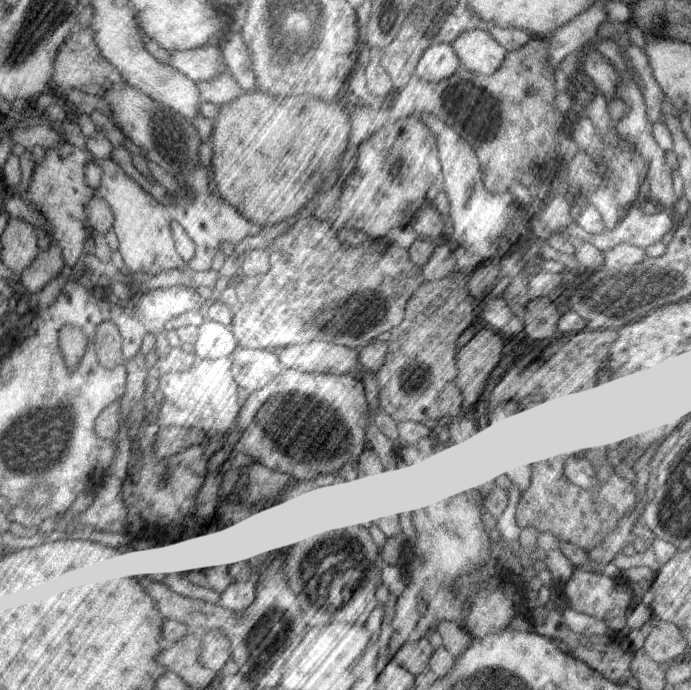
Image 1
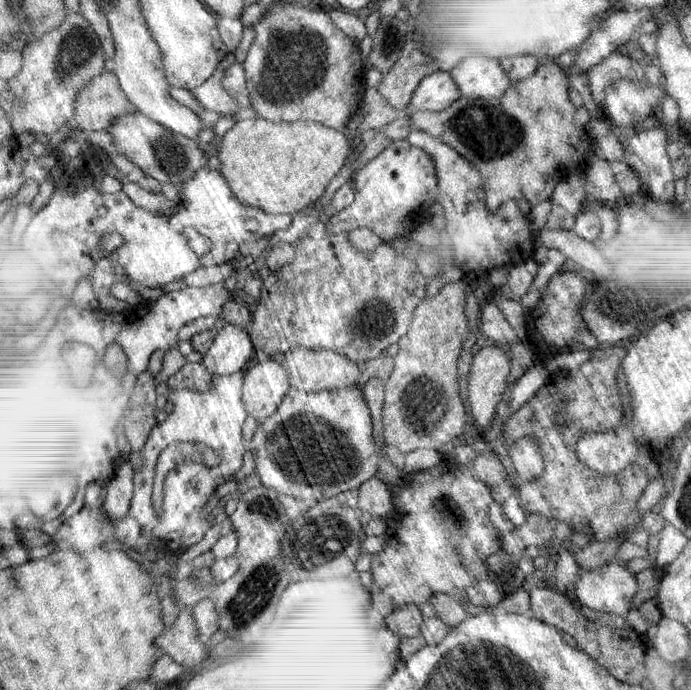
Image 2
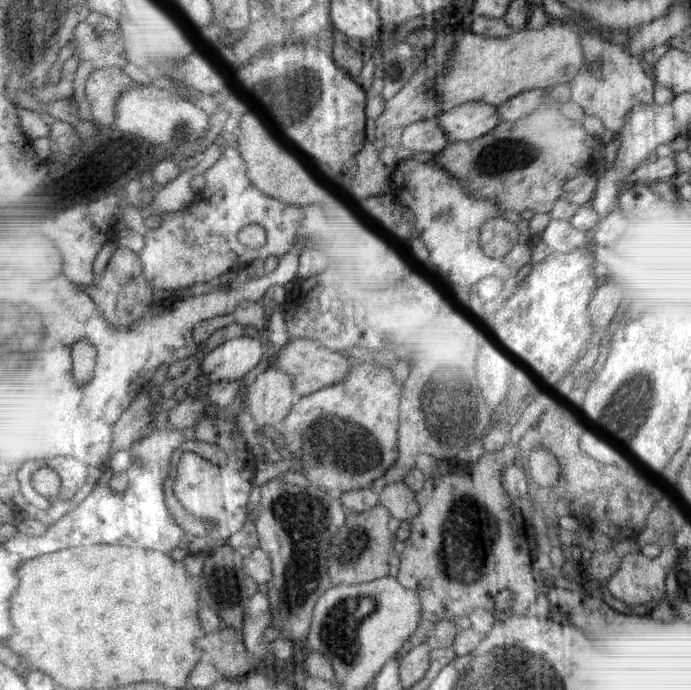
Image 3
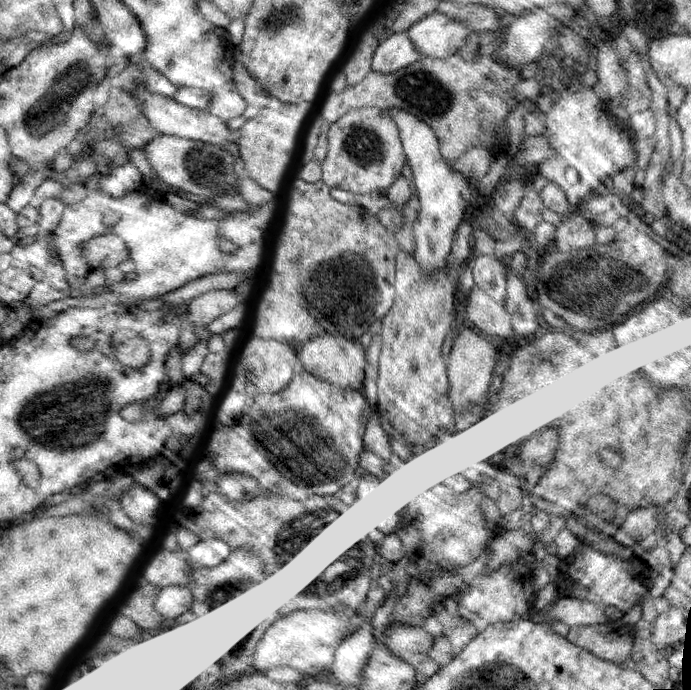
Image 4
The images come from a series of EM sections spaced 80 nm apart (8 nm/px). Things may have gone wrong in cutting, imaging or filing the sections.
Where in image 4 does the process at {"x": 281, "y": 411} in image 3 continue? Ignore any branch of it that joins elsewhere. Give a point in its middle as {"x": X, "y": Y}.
{"x": 269, "y": 366}

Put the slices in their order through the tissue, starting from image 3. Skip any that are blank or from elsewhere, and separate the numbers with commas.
3, 2, 1, 4

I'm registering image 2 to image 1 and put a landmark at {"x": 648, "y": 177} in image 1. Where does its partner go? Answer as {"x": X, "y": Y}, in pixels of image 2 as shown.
{"x": 651, "y": 186}

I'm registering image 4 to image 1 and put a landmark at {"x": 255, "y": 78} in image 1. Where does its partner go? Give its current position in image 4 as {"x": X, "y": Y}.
{"x": 259, "y": 95}

